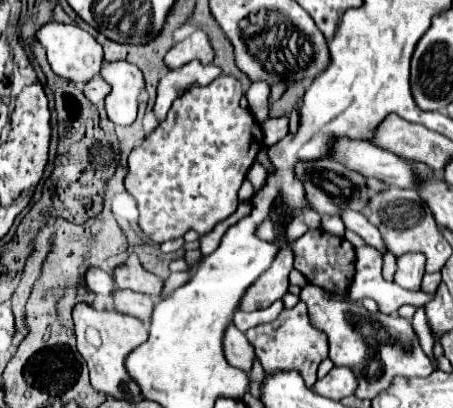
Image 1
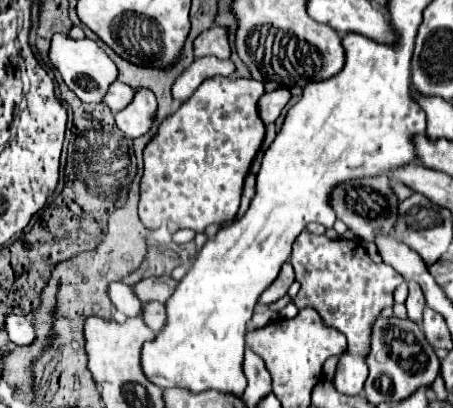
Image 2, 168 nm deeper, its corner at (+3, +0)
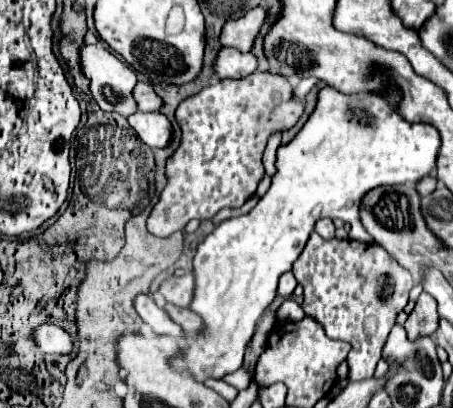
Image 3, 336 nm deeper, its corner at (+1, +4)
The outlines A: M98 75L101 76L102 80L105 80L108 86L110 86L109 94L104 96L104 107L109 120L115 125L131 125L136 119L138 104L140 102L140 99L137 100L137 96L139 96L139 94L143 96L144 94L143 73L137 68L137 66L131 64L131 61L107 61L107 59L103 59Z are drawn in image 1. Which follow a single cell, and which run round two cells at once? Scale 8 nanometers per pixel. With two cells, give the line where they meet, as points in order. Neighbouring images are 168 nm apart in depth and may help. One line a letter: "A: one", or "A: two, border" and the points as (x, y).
A: one

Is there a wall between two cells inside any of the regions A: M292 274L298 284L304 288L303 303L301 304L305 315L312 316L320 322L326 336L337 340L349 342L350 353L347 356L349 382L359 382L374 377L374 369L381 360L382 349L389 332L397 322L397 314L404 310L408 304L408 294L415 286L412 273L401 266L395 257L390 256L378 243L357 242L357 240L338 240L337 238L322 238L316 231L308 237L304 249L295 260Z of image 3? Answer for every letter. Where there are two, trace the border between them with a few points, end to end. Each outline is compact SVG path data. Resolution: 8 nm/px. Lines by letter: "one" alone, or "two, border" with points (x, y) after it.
A: one

